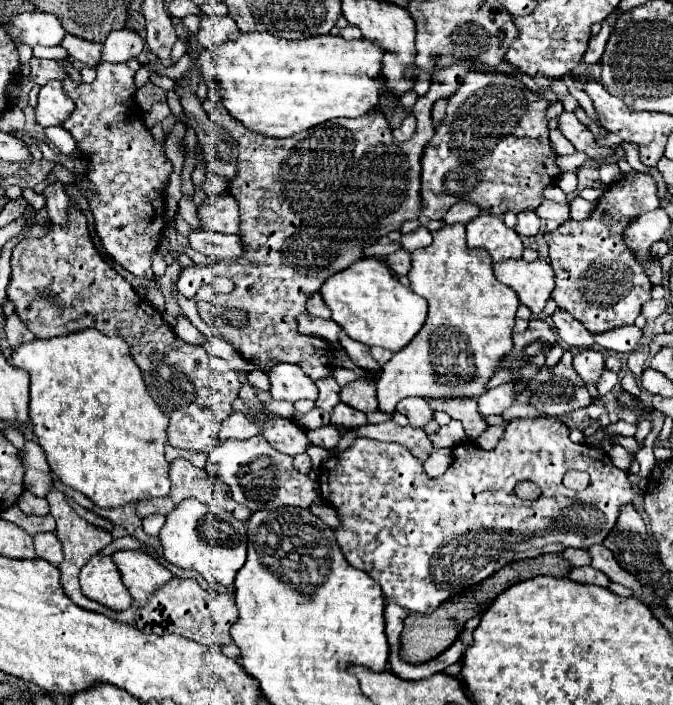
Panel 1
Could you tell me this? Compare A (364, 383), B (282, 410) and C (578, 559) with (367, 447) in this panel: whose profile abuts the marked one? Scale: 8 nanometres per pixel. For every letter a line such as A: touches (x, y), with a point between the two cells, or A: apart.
A: apart
B: apart
C: touches (574, 548)

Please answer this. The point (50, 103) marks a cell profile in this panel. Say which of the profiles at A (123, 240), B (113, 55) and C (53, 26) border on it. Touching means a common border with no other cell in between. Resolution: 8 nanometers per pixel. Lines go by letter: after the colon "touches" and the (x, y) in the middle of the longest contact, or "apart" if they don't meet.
A: touches (71, 101)
B: apart
C: apart

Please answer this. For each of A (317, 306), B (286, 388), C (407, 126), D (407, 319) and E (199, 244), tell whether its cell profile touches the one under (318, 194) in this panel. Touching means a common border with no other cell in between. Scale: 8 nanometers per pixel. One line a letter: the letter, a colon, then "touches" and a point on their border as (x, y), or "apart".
A: touches (307, 300)
B: touches (296, 366)
C: touches (415, 129)
D: touches (339, 271)
E: touches (238, 257)

